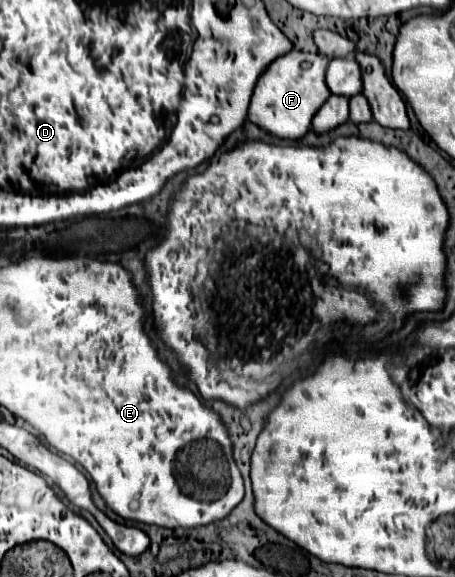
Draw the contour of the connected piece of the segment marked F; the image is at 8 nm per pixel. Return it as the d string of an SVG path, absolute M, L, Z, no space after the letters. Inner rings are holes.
M292 50L284 56L278 56L274 62L270 62L268 70L262 72L256 82L248 118L278 138L302 138L308 132L316 110L330 98L330 88L324 80L328 62L330 60L326 56L300 50Z

